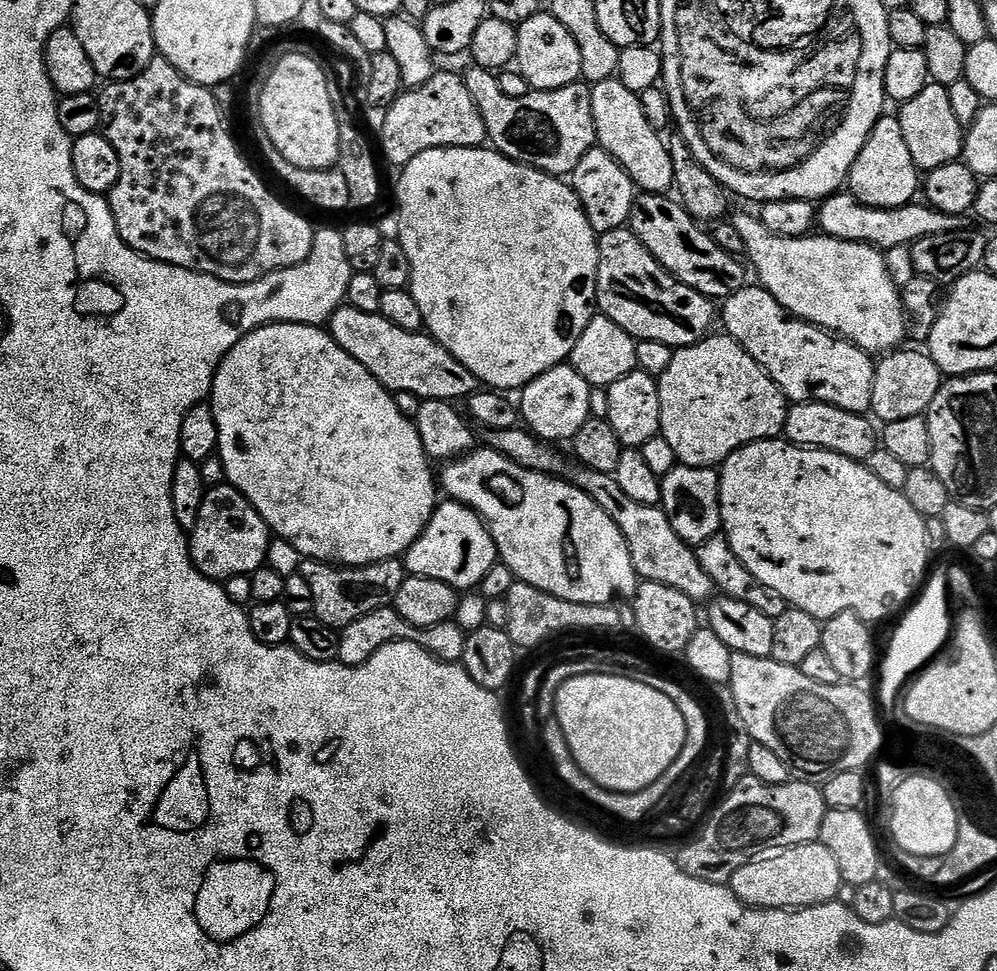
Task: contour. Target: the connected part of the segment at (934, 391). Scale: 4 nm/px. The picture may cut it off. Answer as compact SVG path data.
M893 351L881 359L884 361L876 364L870 412L877 421L884 424L902 422L902 418L924 416L940 392L942 373L936 363L932 361L932 357L923 351L920 351L921 353L904 351Z

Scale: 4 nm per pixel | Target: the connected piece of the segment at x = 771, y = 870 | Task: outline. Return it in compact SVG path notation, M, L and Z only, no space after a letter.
M817 842L794 846L788 856L780 856L780 860L768 860L768 864L756 864L756 868L742 866L742 870L732 875L730 887L737 899L750 908L795 910L833 903L841 883L834 854L830 854L824 844Z

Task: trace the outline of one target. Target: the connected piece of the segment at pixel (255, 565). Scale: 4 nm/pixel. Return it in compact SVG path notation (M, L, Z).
M231 486L207 489L198 526L190 533L192 562L202 575L217 582L227 582L236 576L251 576L265 567L269 543L268 524L239 490Z

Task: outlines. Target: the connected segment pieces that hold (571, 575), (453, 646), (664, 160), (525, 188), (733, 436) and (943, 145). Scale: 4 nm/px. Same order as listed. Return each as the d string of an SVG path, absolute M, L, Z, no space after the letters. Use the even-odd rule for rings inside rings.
M490 446L481 447L479 450L473 451L471 454L447 465L448 468L444 473L439 473L438 484L449 501L459 502L472 509L484 525L488 527L488 533L492 535L492 541L496 543L496 550L499 559L512 572L513 577L521 584L529 584L538 590L542 590L546 594L550 594L554 598L562 598L566 602L574 602L575 604L606 604L611 605L615 596L635 597L638 587L638 577L634 570L634 562L630 554L630 546L626 542L626 538L622 534L622 530L618 530L618 526L614 522L614 518L610 518L610 514L606 514L606 510L602 510L602 506L598 506L598 502L594 502L594 498L590 498L586 493L577 488L575 483L568 484L564 478L557 478L555 475L546 472L535 472L534 470L526 470L522 466L518 466L513 460L508 460L501 454L496 452Z
M392 606L382 607L377 612L370 613L369 616L363 616L361 620L355 620L353 624L342 629L339 637L340 645L336 654L339 663L345 664L347 668L361 668L379 648L392 643L393 640L410 640L413 644L419 644L421 648L425 648L437 660L454 664L463 661L468 641L466 633L455 622L439 624L434 628L416 628L412 624L407 624Z
M619 78L593 84L590 91L596 144L606 149L624 167L626 174L630 174L630 178L641 193L667 193L673 187L672 159L665 137L656 132L646 118L643 99L637 93L626 90L626 86Z
M488 146L479 148L435 148L418 154L409 164L403 165L400 185L396 188L396 200L400 203L400 233L398 239L406 258L410 258L412 282L410 291L414 302L424 315L427 335L438 341L445 350L470 374L474 374L481 385L489 384L489 389L516 388L523 390L531 380L546 374L551 368L559 368L571 357L578 338L590 326L597 315L596 279L600 261L598 233L590 226L584 207L576 197L576 192L563 179L540 172L529 164L519 164L516 160L503 156Z
M727 334L716 335L709 335L707 338L701 340L699 344L693 344L691 348L679 349L673 355L670 366L658 378L660 385L660 405L662 406L660 435L666 438L666 442L670 442L670 447L673 448L677 461L685 468L715 469L717 466L723 465L724 461L730 458L730 454L734 454L739 448L744 448L747 444L756 444L759 440L775 440L783 433L784 423L788 417L789 401L776 383L765 374L763 366L758 362L754 362L754 358L750 358L750 354L746 354L746 350L733 336Z
M929 82L922 90L922 94L918 94L918 98L906 102L899 111L902 138L906 138L910 158L914 158L916 167L921 173L930 173L936 168L957 163L961 159L966 129L958 122L954 106L950 106L950 94L947 88Z

